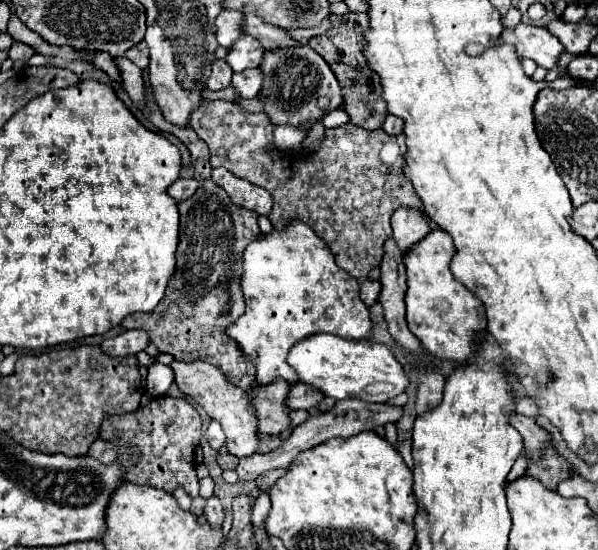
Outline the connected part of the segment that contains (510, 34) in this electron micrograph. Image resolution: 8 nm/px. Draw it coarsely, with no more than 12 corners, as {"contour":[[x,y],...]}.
{"contour":[[503,28],[497,42],[515,46],[547,70],[565,50],[547,28]]}

